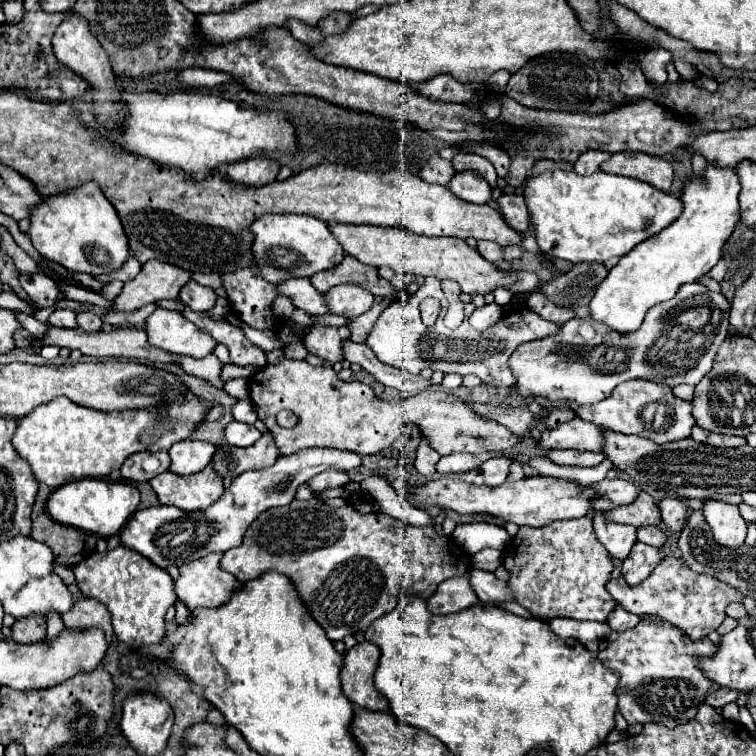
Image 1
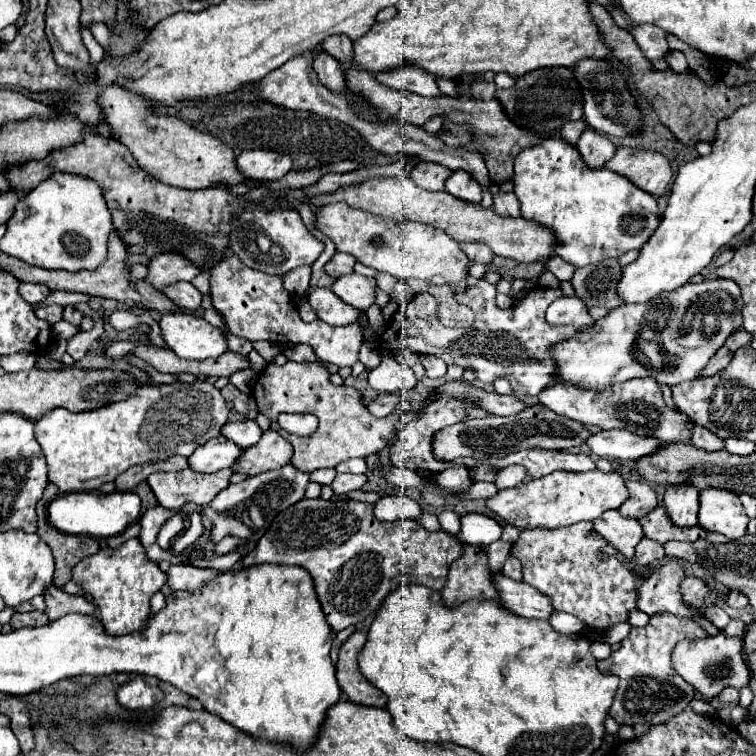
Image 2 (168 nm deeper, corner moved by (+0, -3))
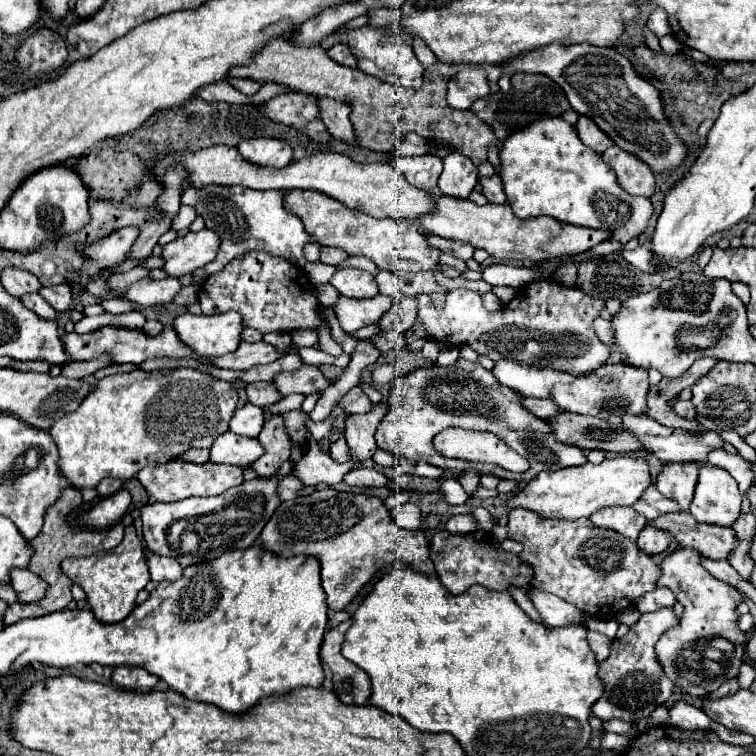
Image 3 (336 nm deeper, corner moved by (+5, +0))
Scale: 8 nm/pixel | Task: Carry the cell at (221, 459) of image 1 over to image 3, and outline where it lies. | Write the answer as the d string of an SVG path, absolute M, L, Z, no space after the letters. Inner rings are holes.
M274 415L270 421L266 421L264 429L258 435L258 441L264 447L264 455L258 461L254 461L250 467L256 471L258 477L274 475L280 469L280 465L288 461L292 449L292 441L284 431L282 417Z

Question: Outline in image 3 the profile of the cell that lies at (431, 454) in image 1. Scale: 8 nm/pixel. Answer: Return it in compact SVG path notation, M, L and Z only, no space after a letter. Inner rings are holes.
M470 471L462 474L458 480L466 493L472 496L480 484L480 475L474 471Z

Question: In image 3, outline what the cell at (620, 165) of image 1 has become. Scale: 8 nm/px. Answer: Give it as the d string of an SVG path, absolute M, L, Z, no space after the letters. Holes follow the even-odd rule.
M616 145L606 149L602 153L602 159L618 173L618 183L624 187L624 191L628 191L630 195L652 197L656 181L652 169L644 161L640 161L632 153L618 149Z

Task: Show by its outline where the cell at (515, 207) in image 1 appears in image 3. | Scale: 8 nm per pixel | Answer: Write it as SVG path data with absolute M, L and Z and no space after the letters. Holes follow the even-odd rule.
M492 175L488 179L480 179L480 183L482 183L482 191L484 191L488 203L506 205L506 193L502 189L502 181L498 175Z

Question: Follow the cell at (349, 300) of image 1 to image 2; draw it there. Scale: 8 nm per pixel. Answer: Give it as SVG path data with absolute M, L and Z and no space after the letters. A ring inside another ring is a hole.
M345 274L335 280L331 290L347 304L359 310L367 310L375 302L375 278L361 274Z

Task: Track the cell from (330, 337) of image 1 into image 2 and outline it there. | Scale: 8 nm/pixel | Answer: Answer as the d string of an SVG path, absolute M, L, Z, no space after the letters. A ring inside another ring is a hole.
M227 254L209 272L211 300L213 308L221 314L227 332L247 338L251 342L267 340L277 346L287 344L309 344L317 358L333 362L337 366L353 366L357 362L359 348L363 344L363 328L359 324L351 326L331 326L323 320L307 324L299 318L291 294L283 288L281 276L271 276L253 268L247 268L235 254Z

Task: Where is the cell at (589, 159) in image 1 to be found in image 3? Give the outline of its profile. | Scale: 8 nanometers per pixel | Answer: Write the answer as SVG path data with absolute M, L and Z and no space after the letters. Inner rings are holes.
M580 117L578 123L576 123L576 131L578 131L578 137L580 141L596 151L596 153L604 153L608 147L612 147L614 143L610 141L610 137L606 137L606 133L602 133L598 129L598 125L594 125L594 121L590 121L588 117Z

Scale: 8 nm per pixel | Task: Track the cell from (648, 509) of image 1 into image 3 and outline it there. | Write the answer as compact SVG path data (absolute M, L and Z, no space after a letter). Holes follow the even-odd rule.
M666 513L654 521L648 521L656 529L672 533L678 547L692 547L704 557L726 559L734 545L734 529L718 525L702 525L690 517L690 513Z

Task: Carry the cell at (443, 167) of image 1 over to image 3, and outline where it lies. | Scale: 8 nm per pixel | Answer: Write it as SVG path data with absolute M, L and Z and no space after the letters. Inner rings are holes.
M436 155L398 157L394 167L406 177L406 181L426 193L438 193L438 177L442 173L442 159Z

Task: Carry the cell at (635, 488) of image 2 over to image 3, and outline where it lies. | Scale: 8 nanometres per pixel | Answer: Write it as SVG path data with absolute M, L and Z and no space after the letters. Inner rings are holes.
M650 485L650 489L646 489L646 493L642 493L642 497L632 507L634 507L634 511L642 513L646 519L656 519L664 513L680 511L678 503L674 503L672 499L660 495L654 485Z

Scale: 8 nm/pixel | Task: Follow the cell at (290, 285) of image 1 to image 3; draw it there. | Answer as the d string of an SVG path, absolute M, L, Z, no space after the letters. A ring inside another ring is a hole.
M376 295L374 299L338 297L332 309L340 321L340 327L346 333L354 333L360 327L380 321L392 309L392 305L394 305L394 299L386 295Z

